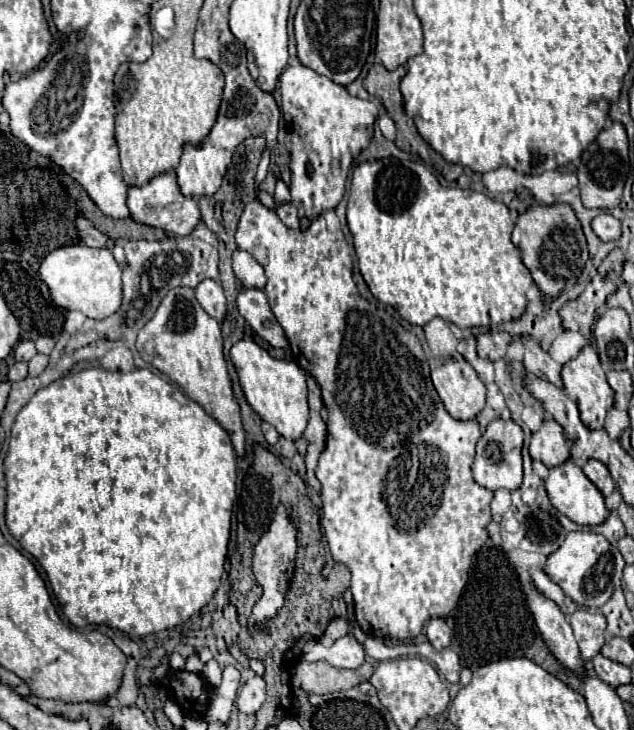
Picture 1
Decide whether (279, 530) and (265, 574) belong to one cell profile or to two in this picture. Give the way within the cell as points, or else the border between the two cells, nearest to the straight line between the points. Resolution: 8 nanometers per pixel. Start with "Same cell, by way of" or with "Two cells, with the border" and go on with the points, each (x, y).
Same cell, by way of (270, 552)

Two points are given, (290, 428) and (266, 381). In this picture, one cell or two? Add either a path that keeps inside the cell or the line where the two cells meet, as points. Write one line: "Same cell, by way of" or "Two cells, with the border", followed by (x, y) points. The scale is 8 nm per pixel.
Same cell, by way of (280, 402)

